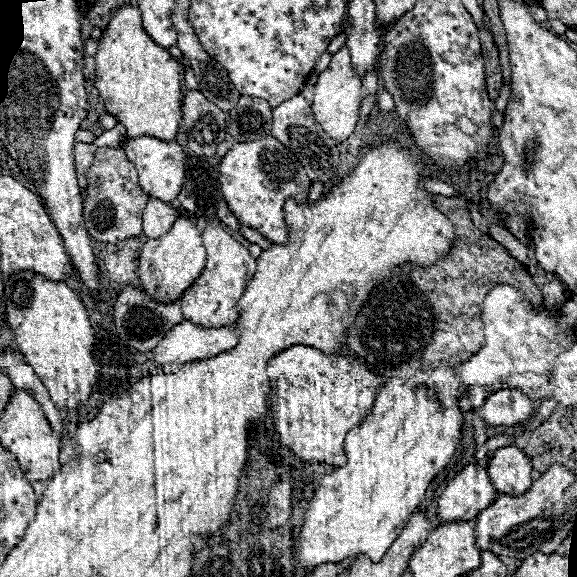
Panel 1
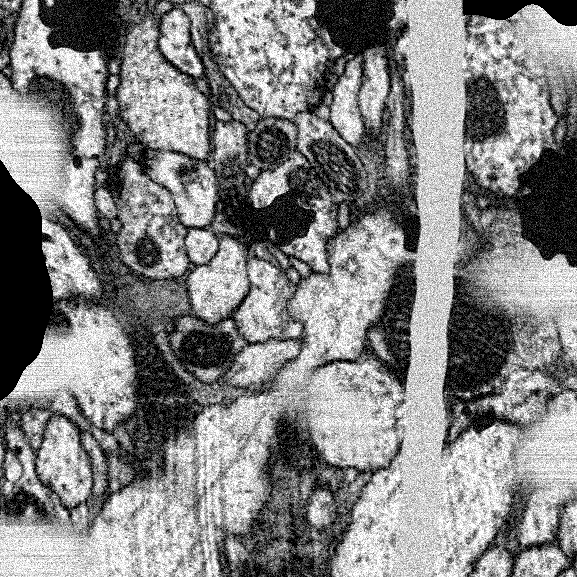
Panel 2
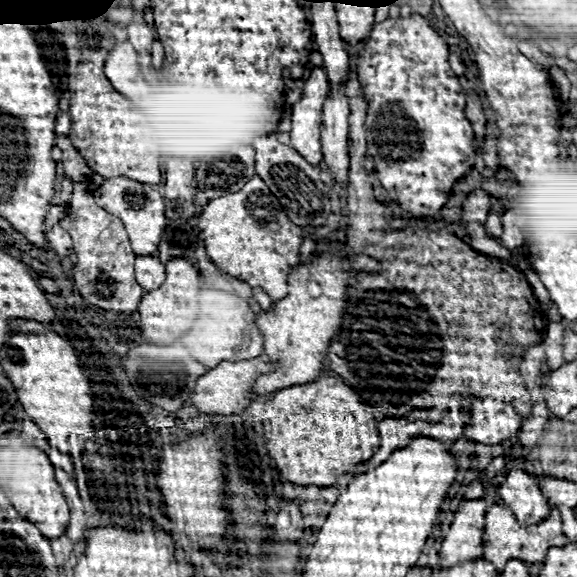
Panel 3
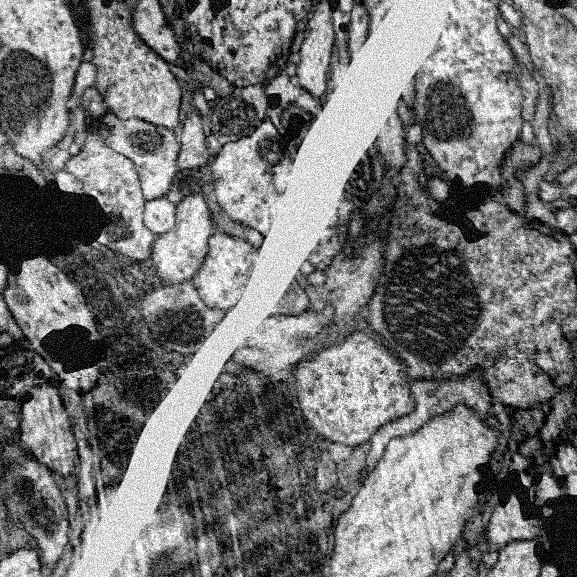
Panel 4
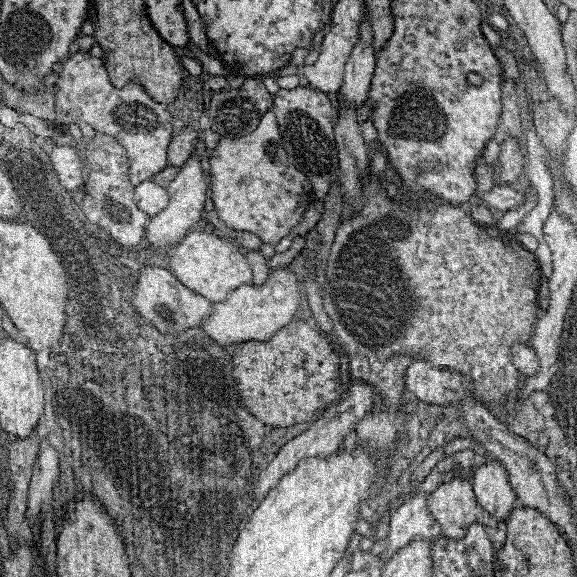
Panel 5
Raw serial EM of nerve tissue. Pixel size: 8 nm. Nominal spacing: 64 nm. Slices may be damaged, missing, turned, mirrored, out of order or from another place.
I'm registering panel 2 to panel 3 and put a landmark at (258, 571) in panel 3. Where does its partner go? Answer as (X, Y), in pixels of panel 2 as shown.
(282, 546)

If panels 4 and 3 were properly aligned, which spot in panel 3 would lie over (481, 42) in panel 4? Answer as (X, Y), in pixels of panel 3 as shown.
(436, 78)

